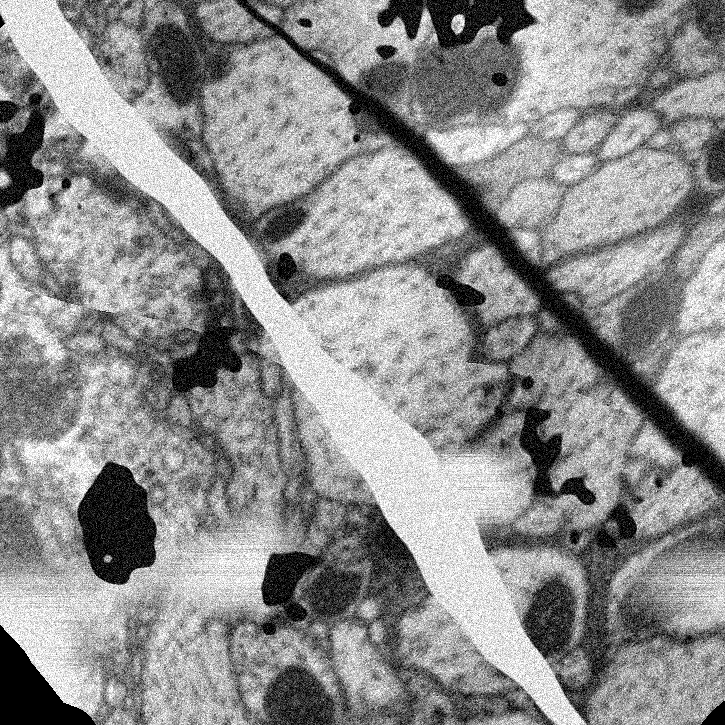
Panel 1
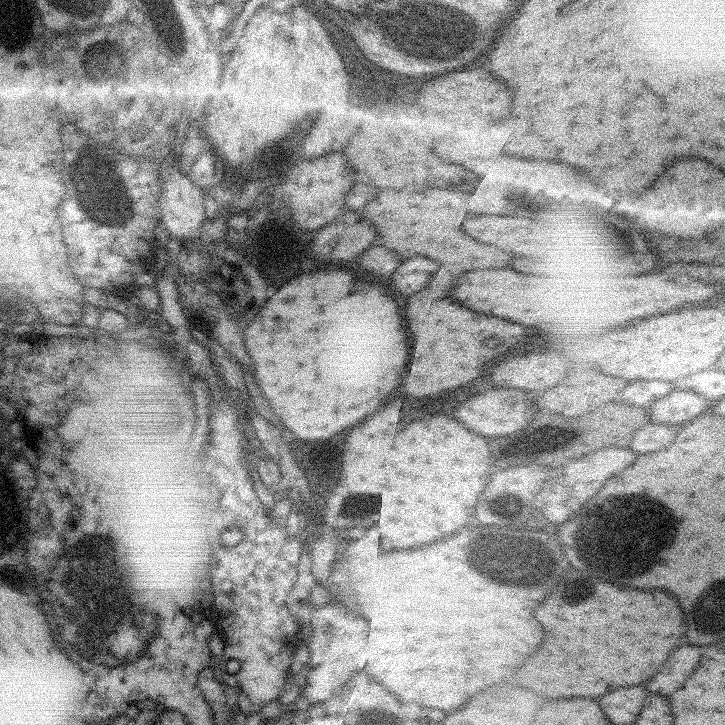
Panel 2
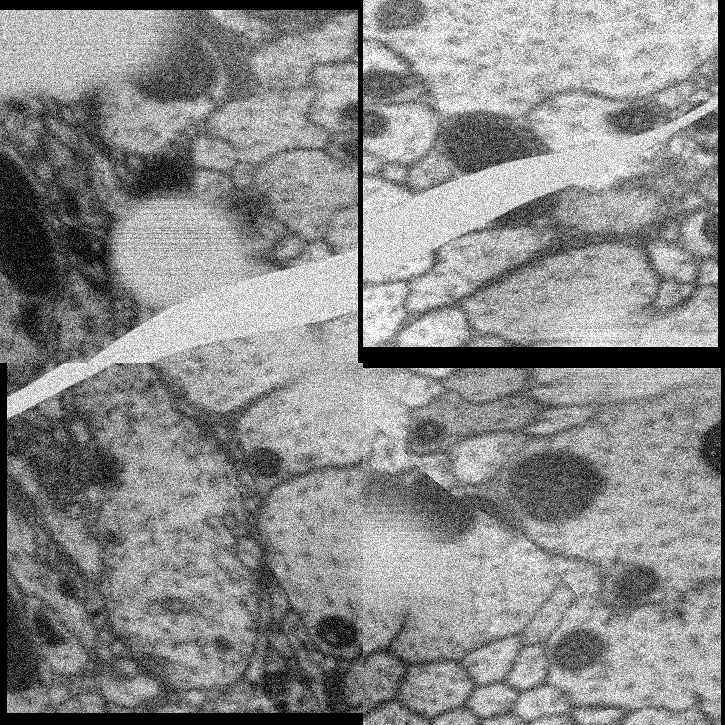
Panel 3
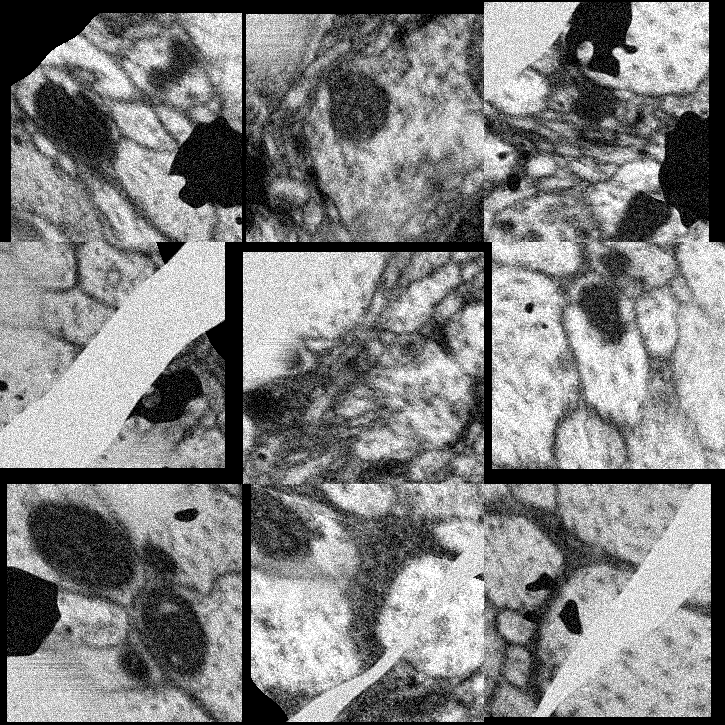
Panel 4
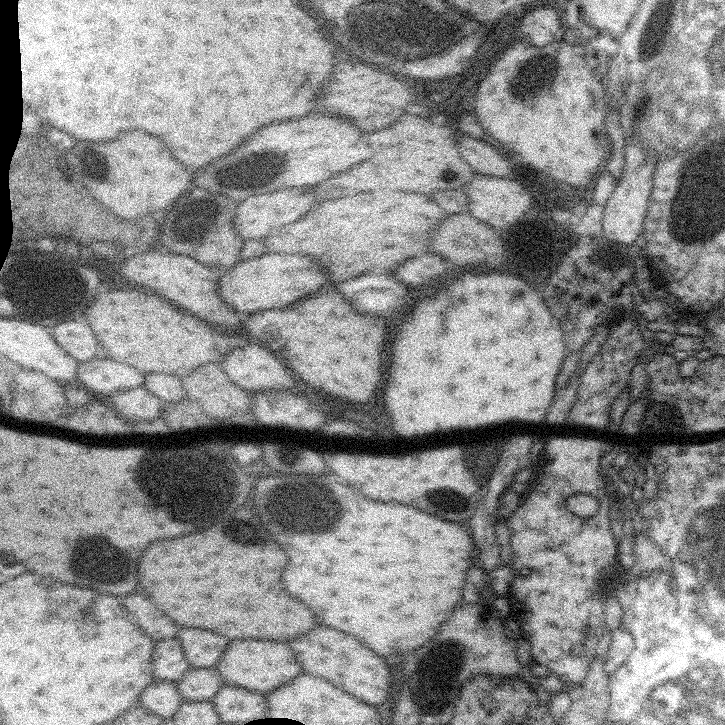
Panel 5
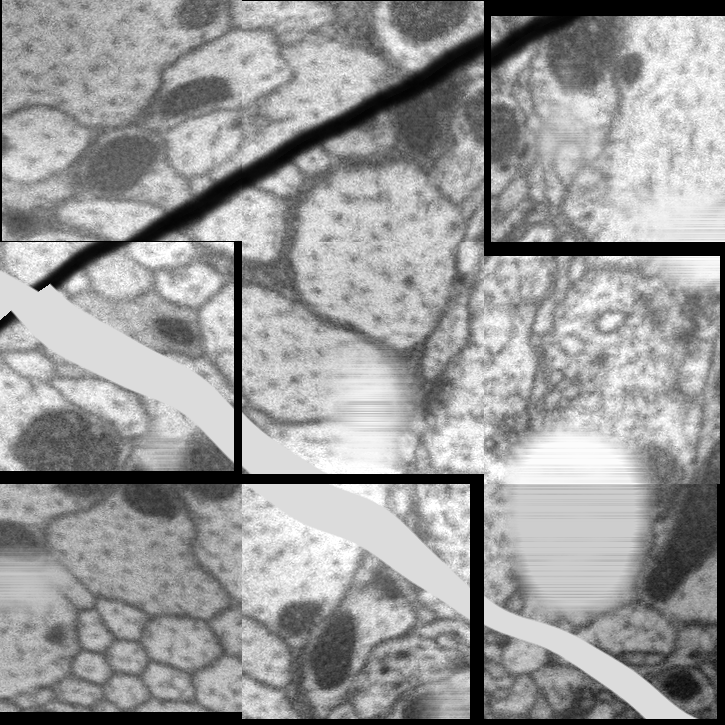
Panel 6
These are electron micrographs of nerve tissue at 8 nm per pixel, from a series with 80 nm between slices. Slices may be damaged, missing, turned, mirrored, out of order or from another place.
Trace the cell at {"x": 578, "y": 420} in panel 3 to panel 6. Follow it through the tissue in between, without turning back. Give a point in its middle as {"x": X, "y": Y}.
{"x": 32, "y": 364}

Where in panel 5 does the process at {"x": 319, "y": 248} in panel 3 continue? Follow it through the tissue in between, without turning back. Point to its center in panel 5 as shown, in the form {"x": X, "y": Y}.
{"x": 377, "y": 295}

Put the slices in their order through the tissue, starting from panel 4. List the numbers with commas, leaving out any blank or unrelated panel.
4, 2, 5, 1, 6, 3

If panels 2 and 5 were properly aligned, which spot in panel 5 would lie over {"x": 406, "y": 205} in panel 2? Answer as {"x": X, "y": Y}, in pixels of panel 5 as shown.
{"x": 384, "y": 211}

